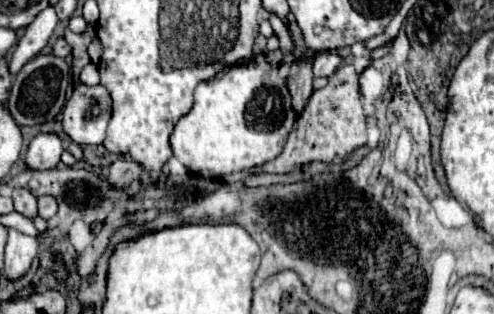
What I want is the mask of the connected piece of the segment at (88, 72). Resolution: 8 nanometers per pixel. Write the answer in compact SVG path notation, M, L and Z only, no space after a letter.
M94 64L86 66L80 74L80 82L82 84L88 84L88 86L96 86L98 84L98 68Z

